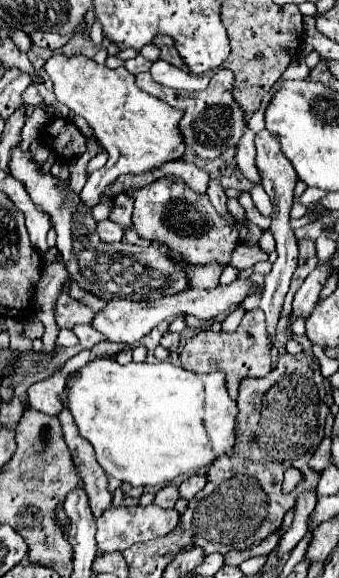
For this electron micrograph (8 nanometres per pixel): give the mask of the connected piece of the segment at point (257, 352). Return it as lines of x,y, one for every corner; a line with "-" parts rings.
260,307
246,311
234,333
214,333
208,329
190,337
180,353
180,365
190,371
224,371
230,397
236,399
242,377
264,377
270,371
270,335
266,335
266,321

